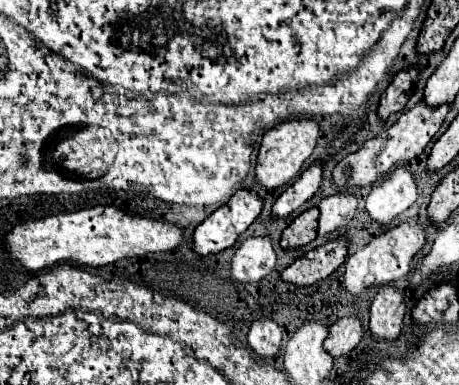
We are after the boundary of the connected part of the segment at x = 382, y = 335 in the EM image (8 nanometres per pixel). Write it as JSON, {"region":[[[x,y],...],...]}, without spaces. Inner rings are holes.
{"region":[[[381,288],[371,304],[369,312],[369,332],[373,338],[379,340],[397,340],[401,332],[405,316],[405,302],[403,294],[397,288]]]}

